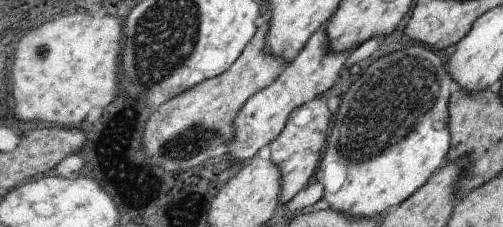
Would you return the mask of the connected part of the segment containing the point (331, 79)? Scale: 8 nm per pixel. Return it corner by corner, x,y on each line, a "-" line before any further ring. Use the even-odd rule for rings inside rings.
327,25
317,31
305,50
285,68
277,82
256,94
240,112
239,119
236,120
236,137
232,142
233,145
228,148
229,166
232,161
247,164
257,157
265,146
271,146
283,134
297,110
323,96
327,90
335,86
352,52
337,53
332,50

